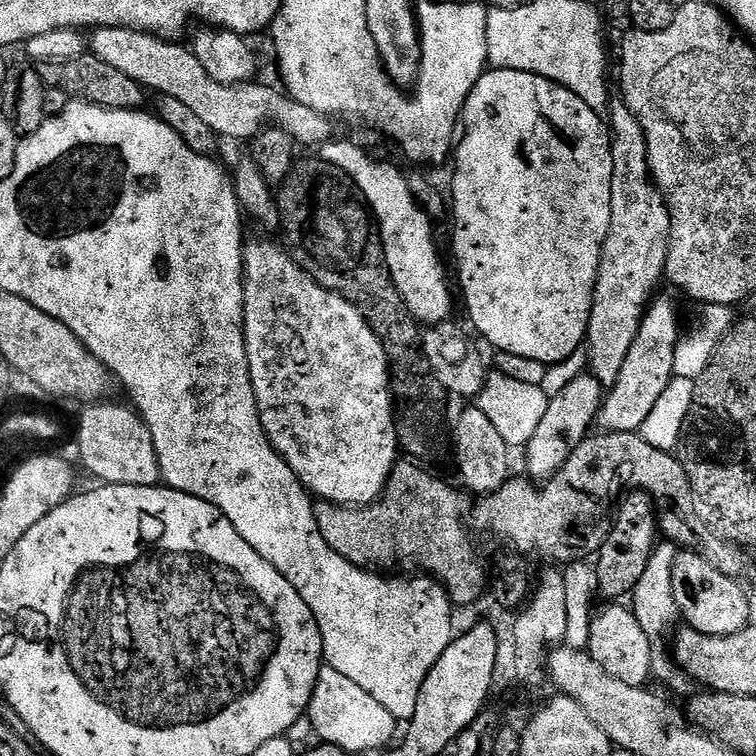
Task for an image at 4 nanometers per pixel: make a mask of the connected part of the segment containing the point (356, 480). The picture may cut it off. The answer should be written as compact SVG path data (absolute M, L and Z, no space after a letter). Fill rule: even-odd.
M249 239L244 245L244 346L246 348L246 362L250 374L250 386L254 392L256 413L262 424L262 430L272 448L280 458L294 470L300 483L316 500L328 500L331 504L343 504L349 508L362 508L365 504L372 504L384 494L384 484L392 475L392 468L398 459L398 441L396 438L396 413L392 403L390 387L390 369L388 355L382 342L370 330L364 321L364 315L358 311L356 305L346 302L338 294L326 290L308 272L303 272L298 265L282 250L279 243L271 244L271 239Z

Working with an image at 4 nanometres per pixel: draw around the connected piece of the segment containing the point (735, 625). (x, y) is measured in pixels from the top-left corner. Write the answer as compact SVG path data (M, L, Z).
M687 550L677 551L672 563L672 593L676 603L676 611L679 619L687 627L698 630L707 636L725 636L726 634L738 634L746 627L749 627L752 616L752 604L744 593L745 585L734 578L726 578L726 574L713 570L706 561L696 552Z

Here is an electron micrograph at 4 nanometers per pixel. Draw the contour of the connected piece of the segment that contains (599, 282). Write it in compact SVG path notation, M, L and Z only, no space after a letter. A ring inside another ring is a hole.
M624 103L614 104L612 113L606 116L612 138L610 230L602 246L586 337L587 367L590 375L605 389L613 388L618 382L622 362L626 362L626 354L630 354L630 346L634 346L644 313L653 299L652 291L665 279L668 239L672 237L668 207L648 169L642 126Z

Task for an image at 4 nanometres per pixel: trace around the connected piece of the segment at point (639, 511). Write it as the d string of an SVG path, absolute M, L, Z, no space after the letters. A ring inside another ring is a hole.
M632 490L619 501L620 509L615 509L614 519L608 529L606 542L594 557L596 590L608 602L616 602L619 596L627 597L638 586L652 552L658 543L658 504L646 492Z

